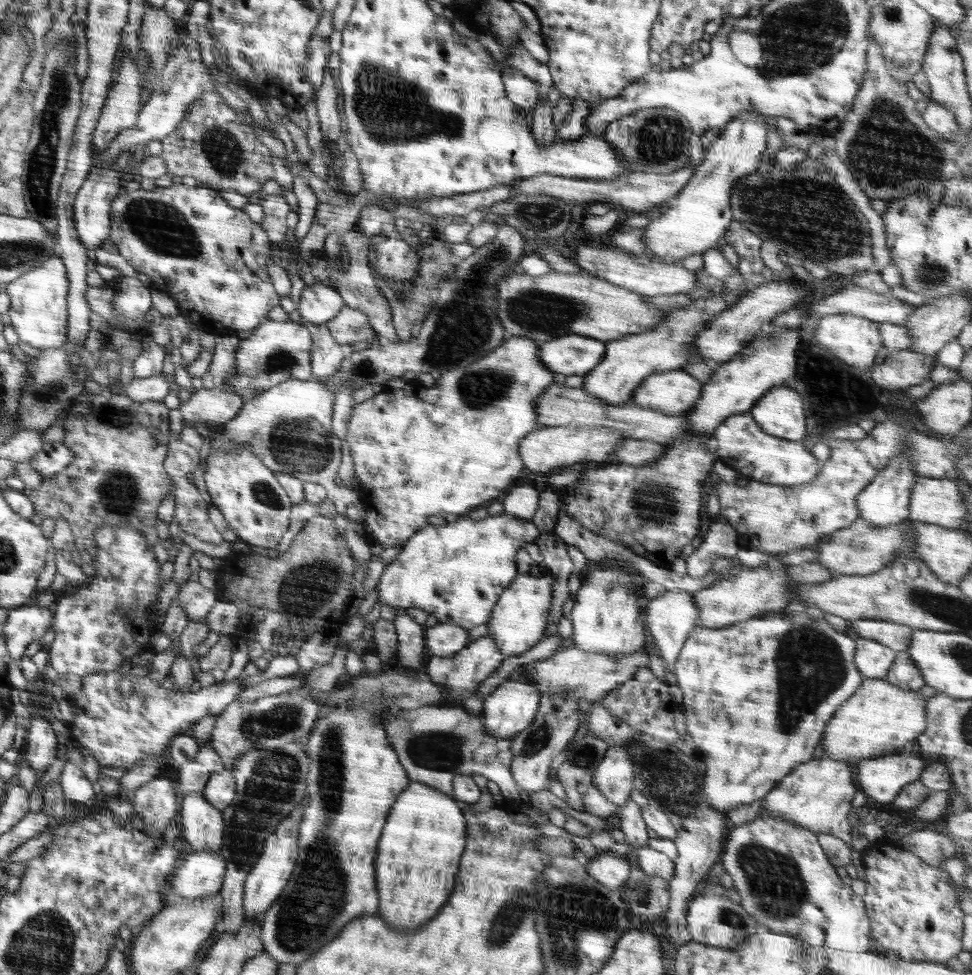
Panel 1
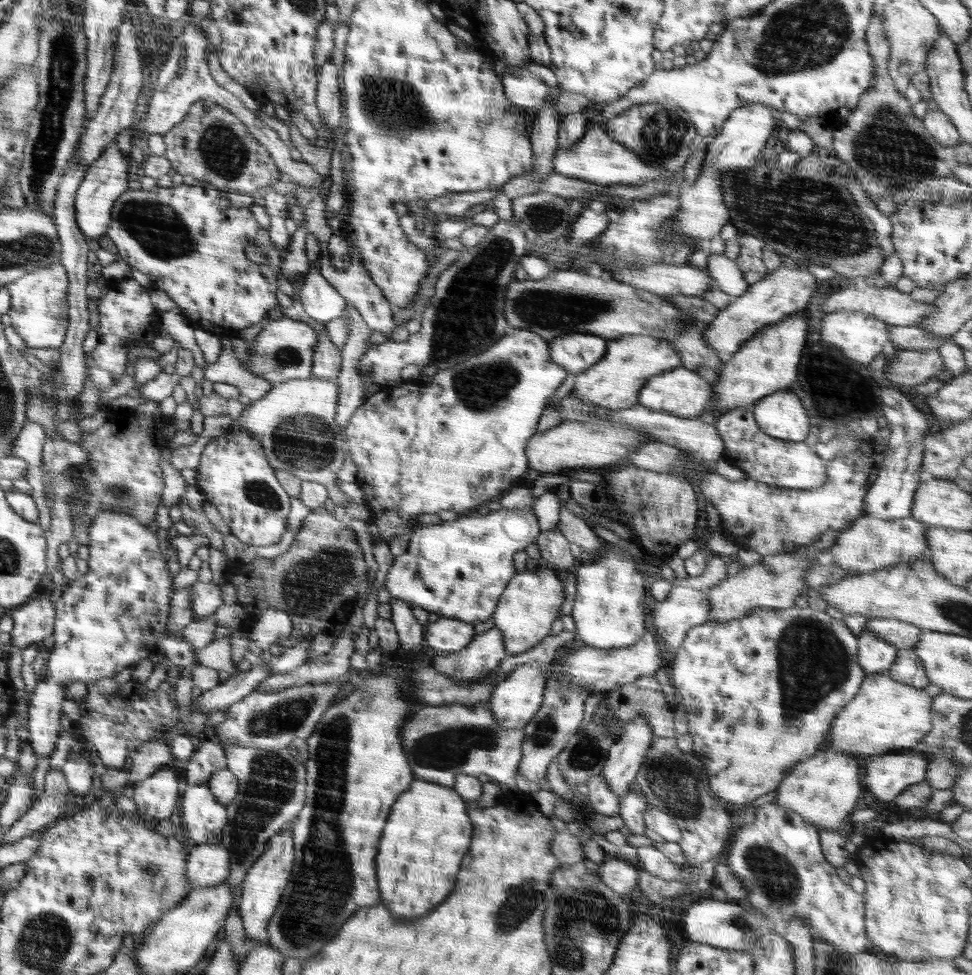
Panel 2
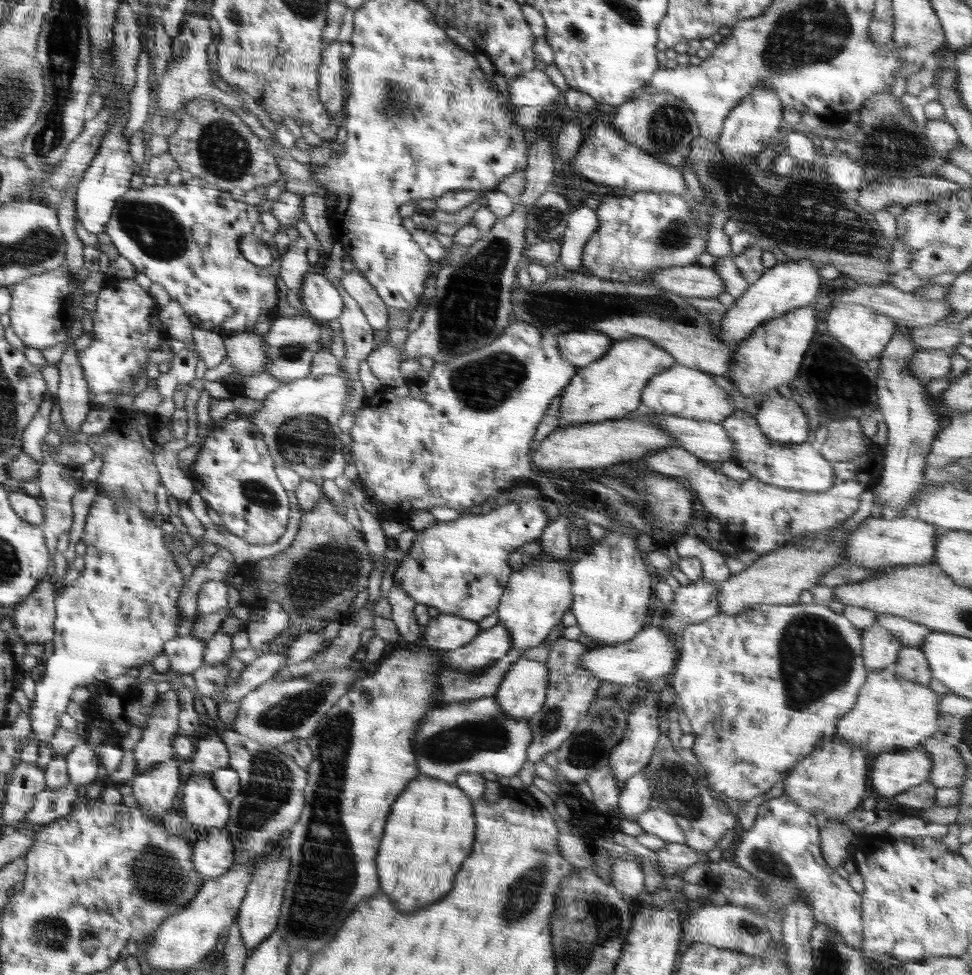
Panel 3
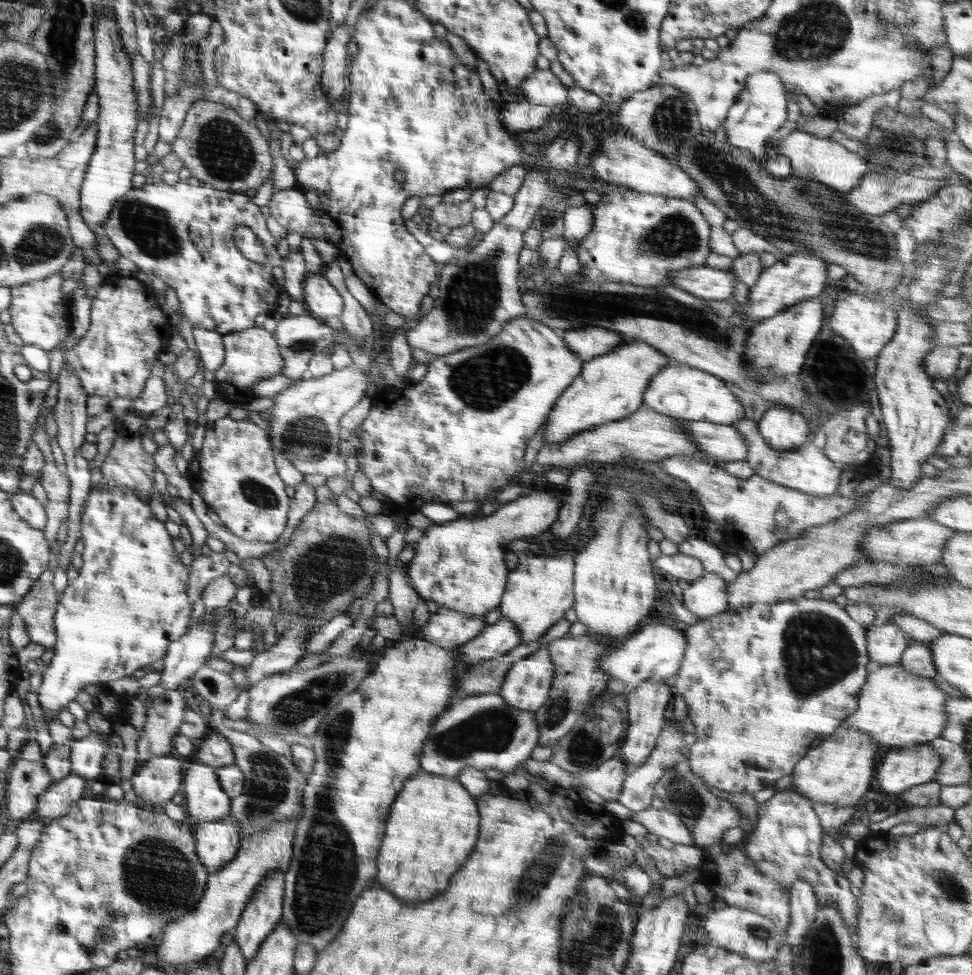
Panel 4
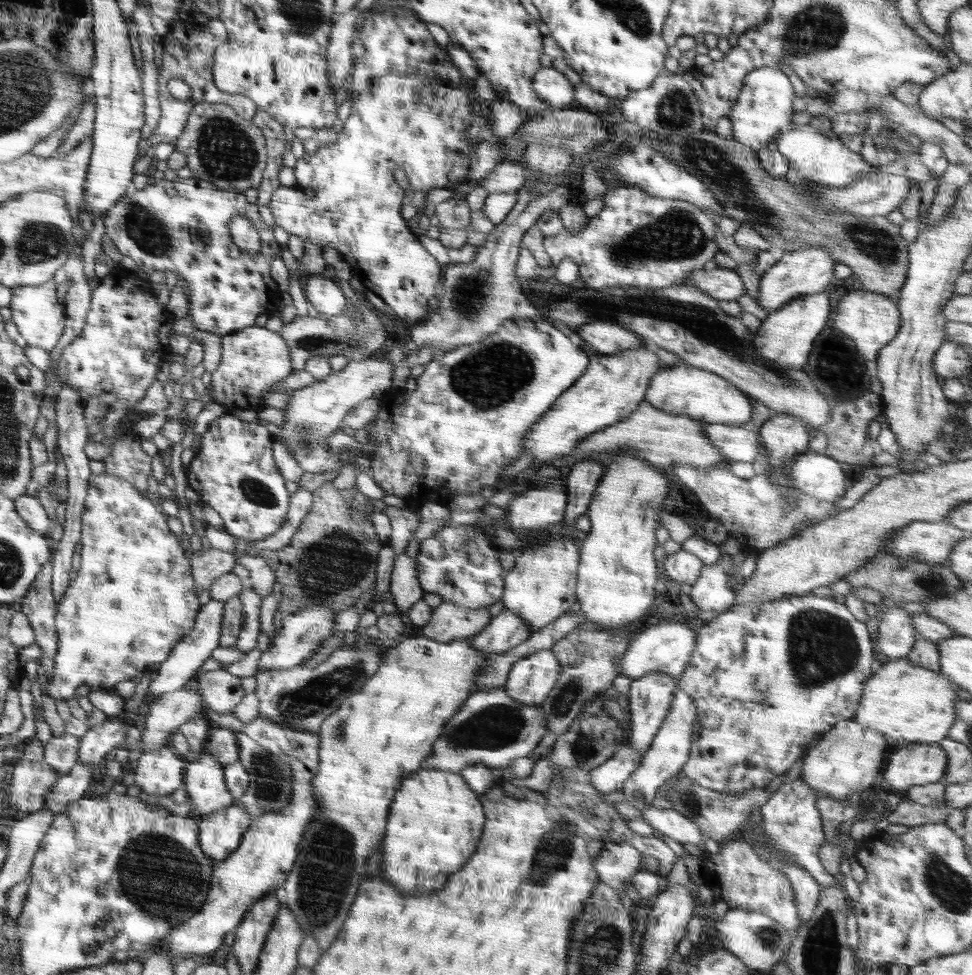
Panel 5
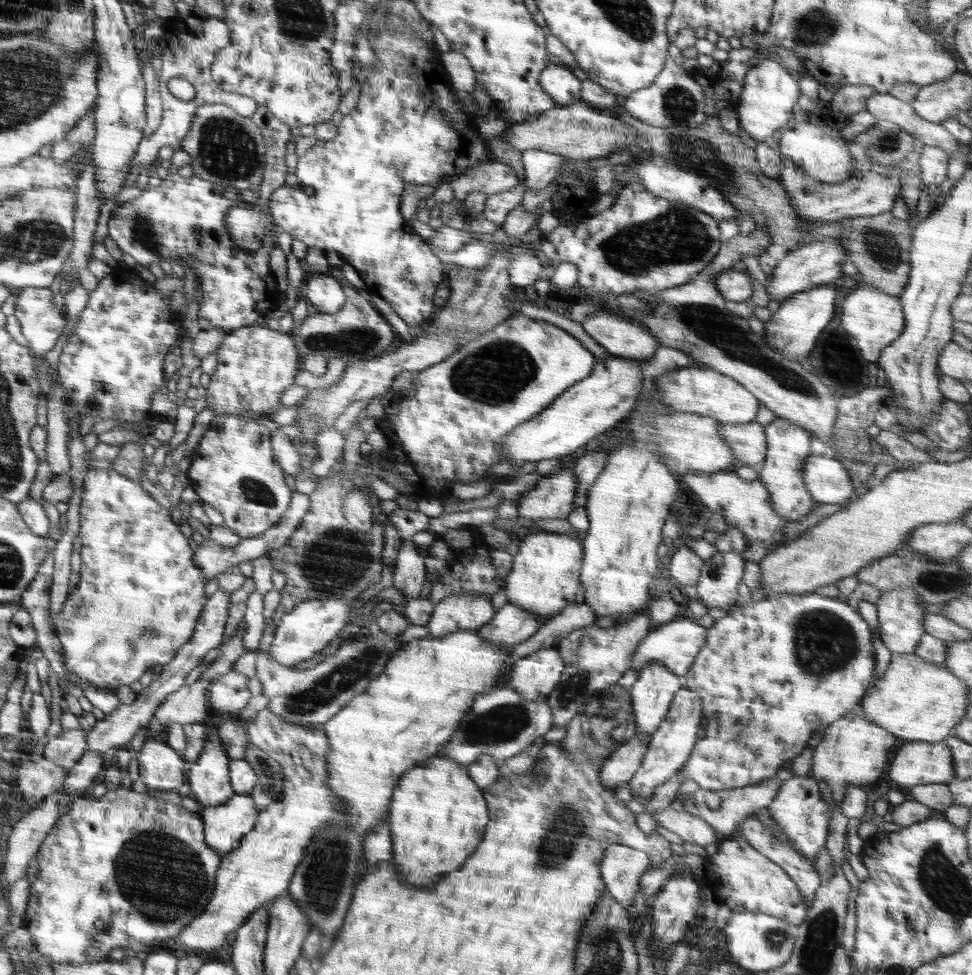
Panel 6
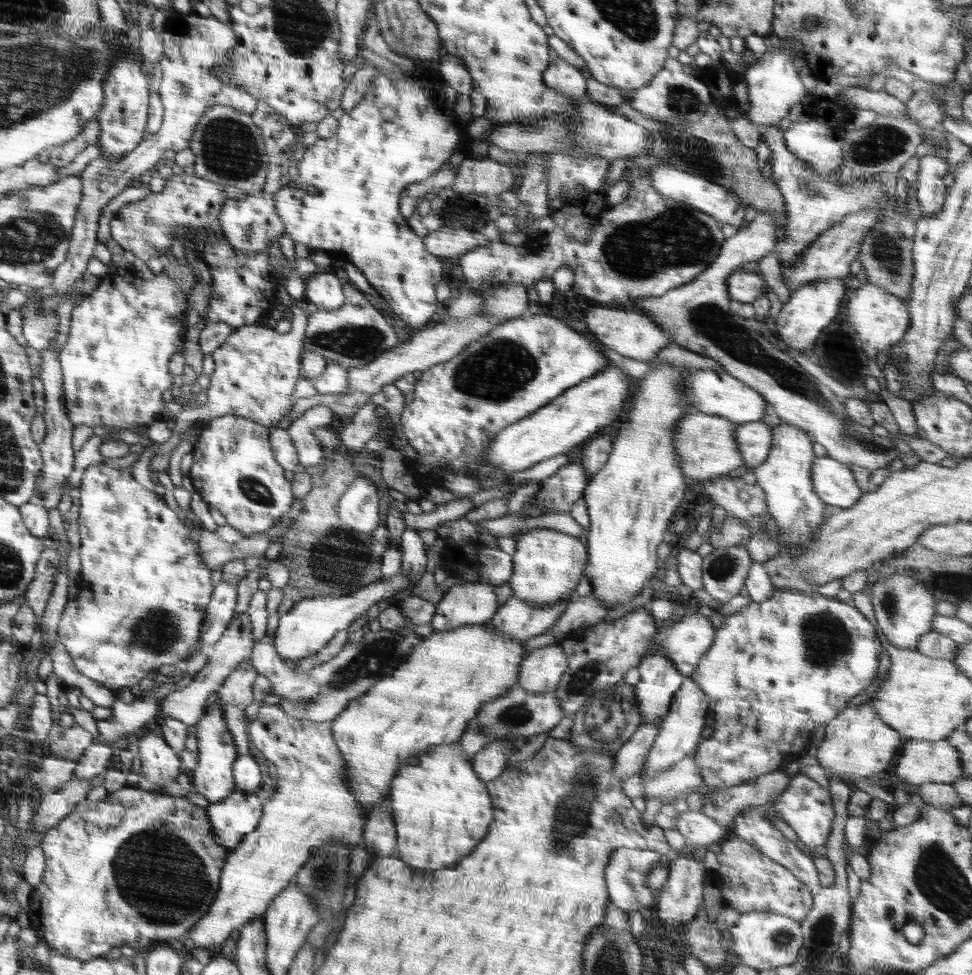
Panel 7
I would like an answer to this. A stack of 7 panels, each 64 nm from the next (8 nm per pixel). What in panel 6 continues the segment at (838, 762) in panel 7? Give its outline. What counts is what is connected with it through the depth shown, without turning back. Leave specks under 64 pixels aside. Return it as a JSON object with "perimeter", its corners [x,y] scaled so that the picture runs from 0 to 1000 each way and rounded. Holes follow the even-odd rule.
{"perimeter":[[[881,724],[876,731],[848,749],[846,760],[837,765],[834,793],[831,796],[841,803],[846,800],[846,803],[850,803],[856,810],[858,807],[864,809],[887,807],[903,801],[907,789],[914,782],[914,773],[924,768],[925,758],[891,738],[885,724]]]}

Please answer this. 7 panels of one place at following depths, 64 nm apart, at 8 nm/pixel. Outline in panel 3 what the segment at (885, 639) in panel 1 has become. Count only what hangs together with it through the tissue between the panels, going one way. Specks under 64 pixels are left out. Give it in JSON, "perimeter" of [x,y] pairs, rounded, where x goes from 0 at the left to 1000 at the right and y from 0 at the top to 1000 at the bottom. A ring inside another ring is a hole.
{"perimeter":[[[902,631],[899,642],[915,646],[920,654],[923,654],[929,664],[948,664],[959,646],[950,640],[938,638],[933,634],[918,631]]]}

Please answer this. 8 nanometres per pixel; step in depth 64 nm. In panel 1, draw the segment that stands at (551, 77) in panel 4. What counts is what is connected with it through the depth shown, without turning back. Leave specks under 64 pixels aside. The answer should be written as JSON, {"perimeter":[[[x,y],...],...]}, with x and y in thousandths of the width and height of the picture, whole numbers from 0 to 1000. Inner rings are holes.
{"perimeter":[[[521,68],[516,75],[521,98],[534,110],[547,114],[555,104],[553,87],[547,80],[533,76],[531,70]]]}

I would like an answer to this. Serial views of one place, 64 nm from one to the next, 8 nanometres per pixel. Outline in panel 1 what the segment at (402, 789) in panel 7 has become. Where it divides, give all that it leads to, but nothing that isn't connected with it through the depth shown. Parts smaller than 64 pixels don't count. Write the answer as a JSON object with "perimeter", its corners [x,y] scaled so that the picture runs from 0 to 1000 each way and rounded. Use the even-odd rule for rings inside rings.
{"perimeter":[[[424,801],[409,816],[397,838],[387,877],[387,909],[391,921],[388,935],[393,937],[399,950],[403,950],[405,954],[428,954],[430,950],[438,948],[465,917],[473,876],[479,868],[477,831],[471,828],[469,822],[471,821],[465,814],[459,815],[451,809]]]}

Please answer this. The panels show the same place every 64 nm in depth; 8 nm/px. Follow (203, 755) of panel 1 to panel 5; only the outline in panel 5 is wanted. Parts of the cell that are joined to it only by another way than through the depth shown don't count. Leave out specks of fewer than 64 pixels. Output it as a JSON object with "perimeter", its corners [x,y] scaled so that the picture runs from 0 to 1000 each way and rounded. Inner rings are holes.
{"perimeter":[[[217,746],[216,757],[210,762],[209,770],[223,777],[230,787],[245,781],[246,765],[243,761],[243,753],[245,750],[236,746]]]}

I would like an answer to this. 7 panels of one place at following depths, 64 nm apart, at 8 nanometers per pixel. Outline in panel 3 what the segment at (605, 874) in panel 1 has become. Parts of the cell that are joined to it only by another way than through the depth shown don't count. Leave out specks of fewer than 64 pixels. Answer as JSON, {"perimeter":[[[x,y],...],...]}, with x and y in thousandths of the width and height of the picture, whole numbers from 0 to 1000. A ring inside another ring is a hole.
{"perimeter":[[[630,883],[628,903],[633,912],[644,922],[654,921],[663,913],[663,897],[656,884]]]}

